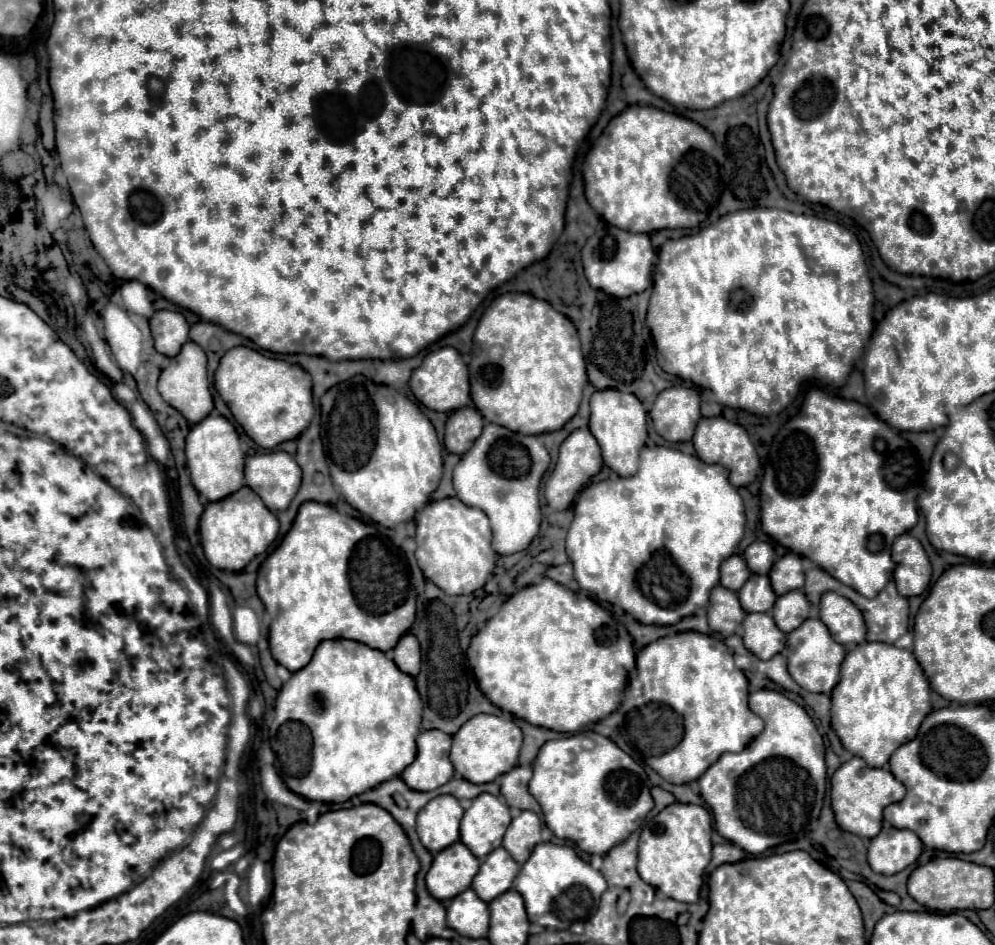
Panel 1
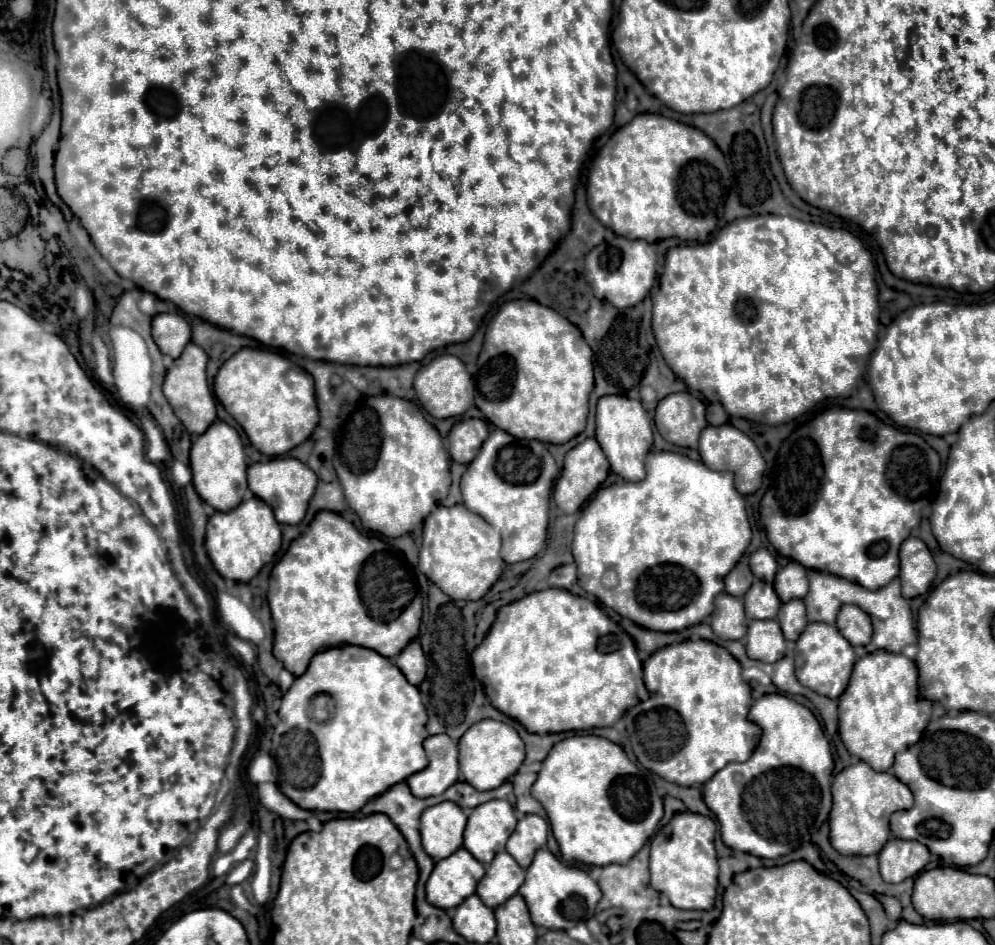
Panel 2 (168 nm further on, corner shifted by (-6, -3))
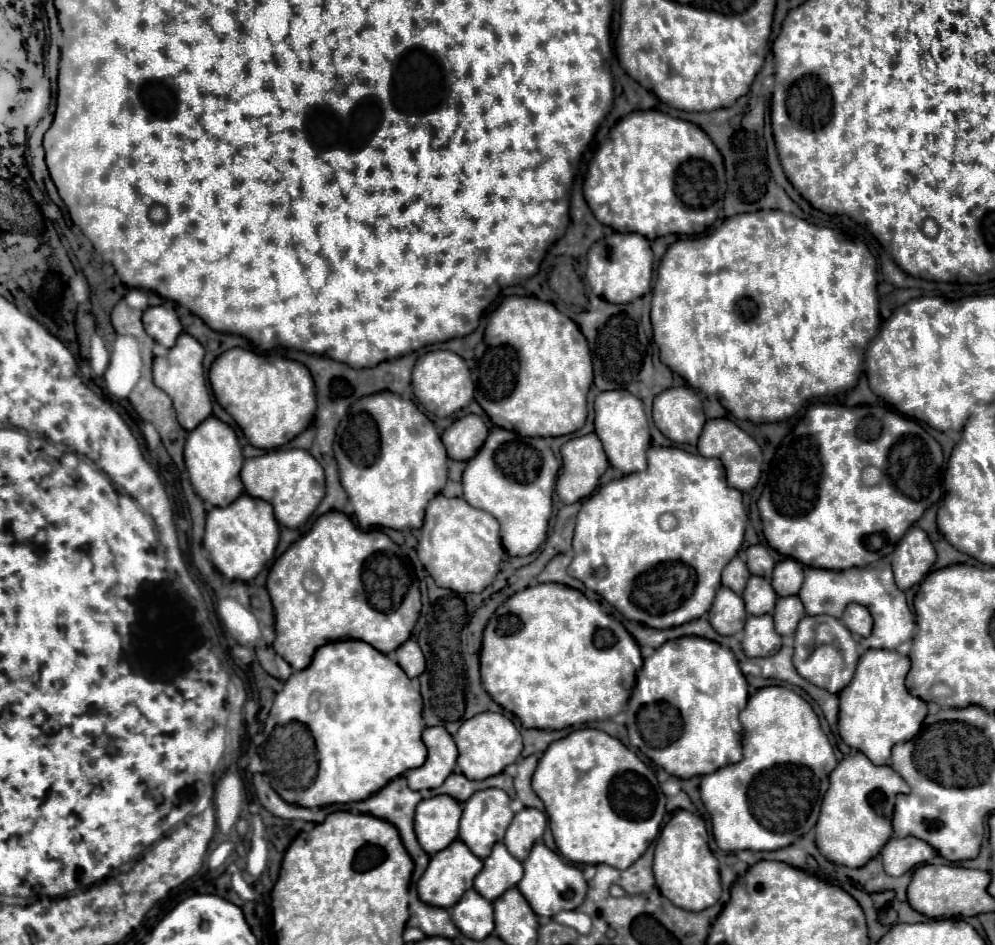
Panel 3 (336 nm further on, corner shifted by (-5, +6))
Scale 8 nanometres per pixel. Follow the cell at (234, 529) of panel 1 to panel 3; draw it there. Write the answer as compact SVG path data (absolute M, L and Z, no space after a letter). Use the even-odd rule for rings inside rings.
M244 493L228 507L214 507L208 513L204 549L208 551L212 565L224 577L248 583L274 557L274 551L278 545L278 533L280 533L280 525L274 519L270 503L262 499L254 499Z

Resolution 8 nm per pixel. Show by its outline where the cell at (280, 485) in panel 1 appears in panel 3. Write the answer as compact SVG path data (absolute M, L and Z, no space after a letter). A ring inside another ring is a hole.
M274 449L260 457L246 459L242 467L242 483L248 495L254 495L254 499L266 499L266 503L272 505L274 517L288 529L304 525L326 495L324 469L304 449Z

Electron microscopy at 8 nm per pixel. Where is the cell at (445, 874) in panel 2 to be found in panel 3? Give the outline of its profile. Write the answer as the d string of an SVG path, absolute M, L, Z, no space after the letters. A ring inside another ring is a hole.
M456 839L454 843L450 843L450 847L438 851L430 859L428 869L424 871L422 879L418 881L418 897L422 899L422 903L430 903L432 907L448 909L462 897L464 891L472 887L472 881L480 869L482 869L482 859L478 859L460 839Z

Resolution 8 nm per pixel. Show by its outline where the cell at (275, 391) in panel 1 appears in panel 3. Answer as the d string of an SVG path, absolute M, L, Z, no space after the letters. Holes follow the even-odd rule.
M236 347L222 353L212 363L208 379L216 401L238 423L254 447L282 447L300 435L314 420L314 381L310 371L298 361Z

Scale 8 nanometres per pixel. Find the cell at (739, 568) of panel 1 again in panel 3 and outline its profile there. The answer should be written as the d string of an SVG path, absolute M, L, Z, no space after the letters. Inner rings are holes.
M734 557L722 571L722 585L730 587L734 593L742 593L746 587L746 579L750 577L750 571L746 563L740 557Z

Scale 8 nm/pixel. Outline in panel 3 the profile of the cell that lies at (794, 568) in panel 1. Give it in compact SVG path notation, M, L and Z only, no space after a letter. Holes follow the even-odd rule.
M784 559L774 567L772 587L778 597L796 595L802 587L802 565L794 559Z

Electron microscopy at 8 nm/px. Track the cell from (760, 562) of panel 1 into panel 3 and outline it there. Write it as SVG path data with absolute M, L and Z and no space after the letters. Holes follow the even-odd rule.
M752 545L748 547L748 569L752 575L762 575L766 581L770 581L772 569L774 569L774 559L770 557L768 549L764 545Z

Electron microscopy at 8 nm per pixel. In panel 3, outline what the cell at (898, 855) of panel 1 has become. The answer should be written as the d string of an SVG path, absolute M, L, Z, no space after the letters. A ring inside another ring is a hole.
M892 837L880 853L884 871L892 877L904 875L914 867L918 867L920 863L928 863L934 855L936 851L926 841L916 837L904 837L904 839Z

